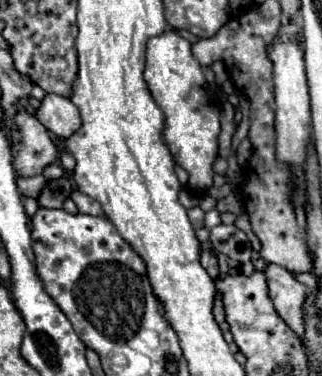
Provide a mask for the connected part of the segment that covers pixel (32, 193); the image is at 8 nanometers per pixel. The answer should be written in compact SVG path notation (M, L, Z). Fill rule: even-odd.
M17 176L17 190L23 198L37 198L45 186L43 176Z

